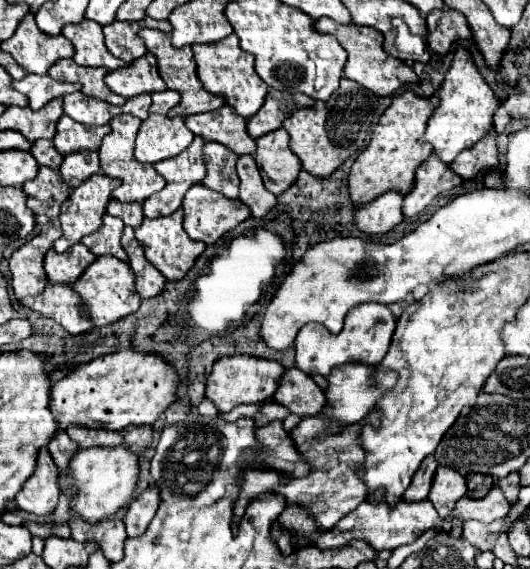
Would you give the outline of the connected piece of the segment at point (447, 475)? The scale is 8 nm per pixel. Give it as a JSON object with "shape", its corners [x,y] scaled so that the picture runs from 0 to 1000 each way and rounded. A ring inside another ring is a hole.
{"shape":[[[830,819],[819,833],[811,868],[808,868],[808,879],[823,893],[826,907],[845,910],[849,900],[857,896],[857,886],[875,868],[879,868],[879,844],[864,830],[857,830],[853,822]]]}

